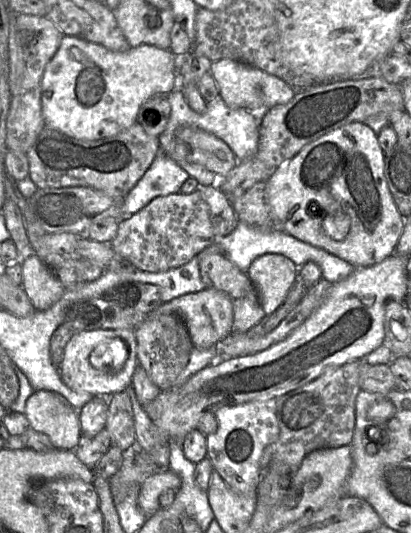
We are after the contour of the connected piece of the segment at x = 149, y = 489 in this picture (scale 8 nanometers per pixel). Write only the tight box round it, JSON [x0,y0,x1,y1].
[138,470,181,517]

